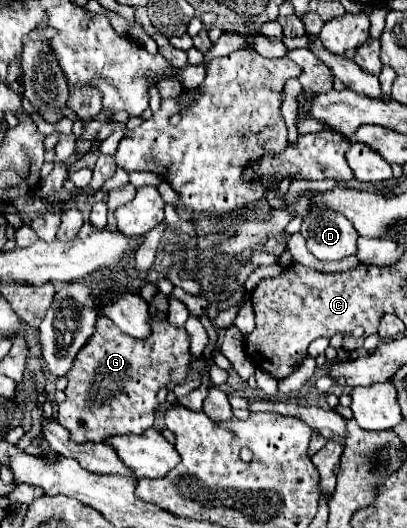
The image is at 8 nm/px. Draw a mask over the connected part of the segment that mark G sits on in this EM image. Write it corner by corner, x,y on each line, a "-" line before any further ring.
100,316
96,322
96,330
92,338
82,346
76,354
74,366
68,370
68,388
66,400
58,406
58,422
70,432
72,442
104,442
108,434
142,434
146,428
154,424
156,408
158,408
158,390
168,382
180,384
186,378
190,366
190,340
184,328
174,328
166,320
152,320
152,334
146,340
136,340
124,334
114,322

